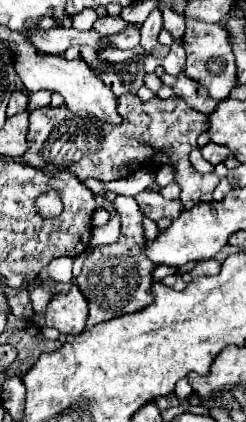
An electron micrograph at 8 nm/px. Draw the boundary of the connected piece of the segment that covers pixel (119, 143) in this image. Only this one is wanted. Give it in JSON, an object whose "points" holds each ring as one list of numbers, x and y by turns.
{"points":[[136,94,118,96,120,124,110,124,96,120,92,114,68,112,68,108,38,108,30,112,30,132,28,132,28,152,22,162,32,164,44,172,56,172,60,168,72,172,80,180,96,178,102,182,124,178,140,168,152,166,174,166,174,182,180,186,180,198,184,208,192,208,200,202,202,194,214,192,218,186,218,174,200,174,188,160,188,154,198,148,196,138,208,130,208,118,192,110,184,100,172,96,160,100,154,96,148,102,140,102]]}

